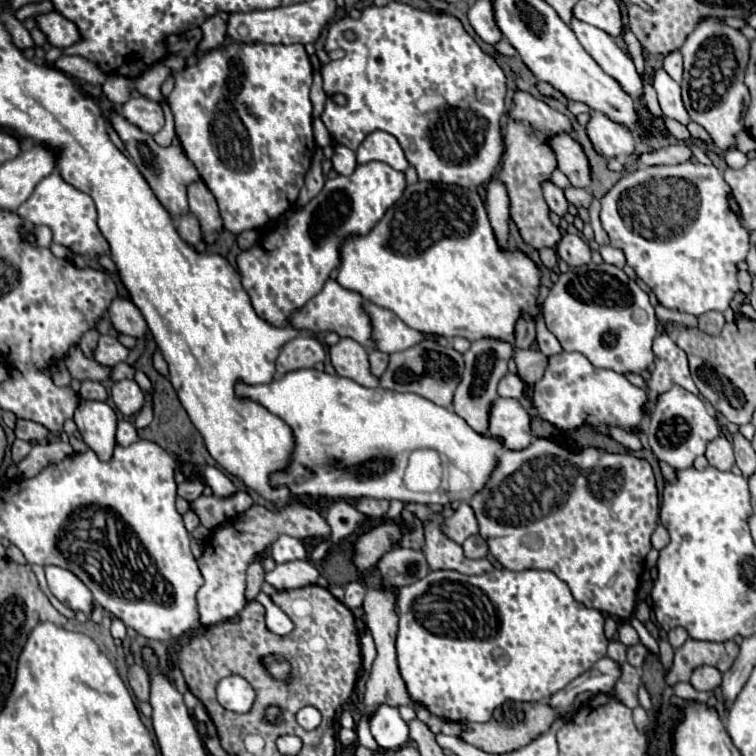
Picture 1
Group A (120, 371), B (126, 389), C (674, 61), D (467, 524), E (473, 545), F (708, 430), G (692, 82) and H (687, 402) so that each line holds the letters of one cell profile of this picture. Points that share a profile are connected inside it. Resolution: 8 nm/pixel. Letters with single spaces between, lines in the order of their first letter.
A
B
C
D
E
F H
G

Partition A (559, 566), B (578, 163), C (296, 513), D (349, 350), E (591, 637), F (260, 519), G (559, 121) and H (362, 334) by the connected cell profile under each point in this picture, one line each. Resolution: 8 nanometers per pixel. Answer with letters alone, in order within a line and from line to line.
A
B
C F
D
E
G
H

